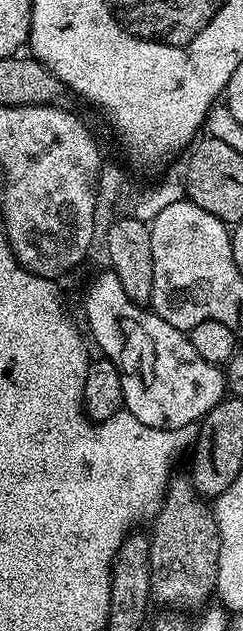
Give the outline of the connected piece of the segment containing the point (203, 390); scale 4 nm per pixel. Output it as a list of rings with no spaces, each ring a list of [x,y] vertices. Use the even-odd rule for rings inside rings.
[[[104,269],[103,272],[100,273],[99,276],[96,277],[95,280],[92,281],[91,284],[88,285],[87,287],[87,296],[84,297],[83,299],[83,311],[85,314],[87,314],[87,327],[86,330],[89,332],[91,330],[91,335],[93,338],[95,338],[95,343],[97,346],[100,347],[102,354],[106,356],[106,358],[110,359],[112,363],[114,363],[115,367],[117,370],[119,370],[119,380],[121,381],[121,393],[123,394],[123,406],[125,410],[129,412],[133,417],[137,417],[137,421],[141,421],[145,425],[149,425],[150,427],[160,427],[161,429],[165,429],[166,431],[172,431],[173,429],[177,429],[178,427],[189,427],[195,424],[198,424],[199,420],[203,418],[203,416],[208,415],[214,407],[217,406],[217,404],[222,401],[223,398],[225,398],[225,375],[222,370],[216,364],[210,363],[209,361],[205,361],[205,357],[201,357],[197,353],[197,349],[193,349],[193,345],[191,344],[190,338],[184,332],[181,332],[177,330],[173,325],[169,325],[169,321],[161,321],[161,317],[157,317],[154,313],[154,311],[148,309],[146,306],[134,303],[133,301],[129,301],[129,297],[125,297],[125,289],[123,286],[121,286],[121,281],[117,281],[117,277],[115,276],[115,272],[110,270],[110,269]]]

